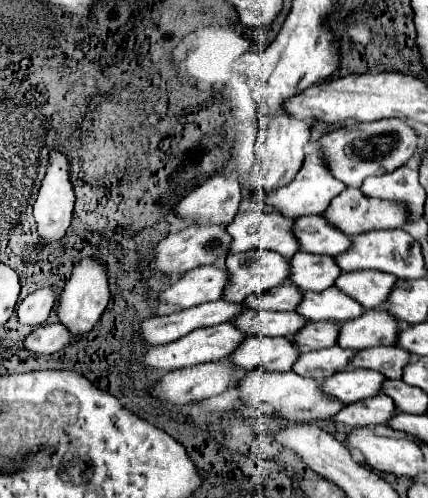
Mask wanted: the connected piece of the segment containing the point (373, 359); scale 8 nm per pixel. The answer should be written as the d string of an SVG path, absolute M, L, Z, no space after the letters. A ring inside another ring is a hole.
M399 345L395 347L369 347L357 353L353 367L365 367L381 371L387 379L401 379L405 365L411 361L411 353Z

